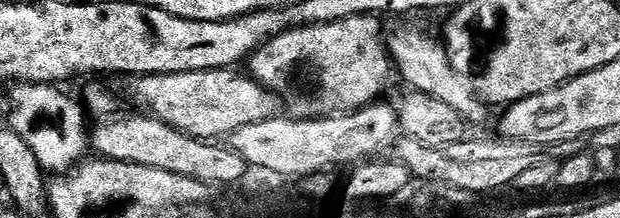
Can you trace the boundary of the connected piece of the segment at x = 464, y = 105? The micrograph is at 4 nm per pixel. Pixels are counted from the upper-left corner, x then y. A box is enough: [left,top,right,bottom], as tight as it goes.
[392,32,491,126]

